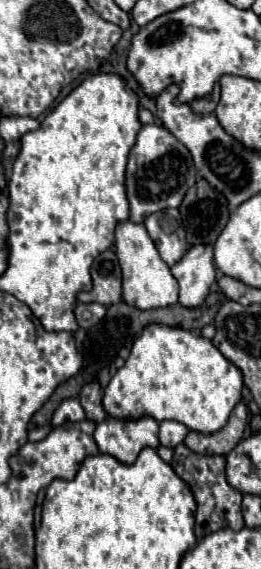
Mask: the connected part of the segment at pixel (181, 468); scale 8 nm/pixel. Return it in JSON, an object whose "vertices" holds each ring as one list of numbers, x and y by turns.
{"vertices":[[178,444,174,448,174,458,170,462,176,470,176,474,186,480,196,496,196,536,202,538,206,534,212,534,214,530,228,528,228,518,240,518,240,528,244,528,244,518,242,518,242,494,234,490,224,476,224,466,226,466,226,456,224,454,210,454,202,456,186,448,186,444]]}

